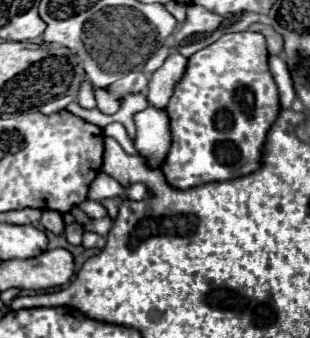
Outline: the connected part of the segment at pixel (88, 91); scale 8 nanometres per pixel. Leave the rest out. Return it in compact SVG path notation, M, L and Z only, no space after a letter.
M83 82L81 84L81 90L79 90L79 96L77 96L79 104L83 108L95 108L95 96L93 96L93 86L89 82Z

